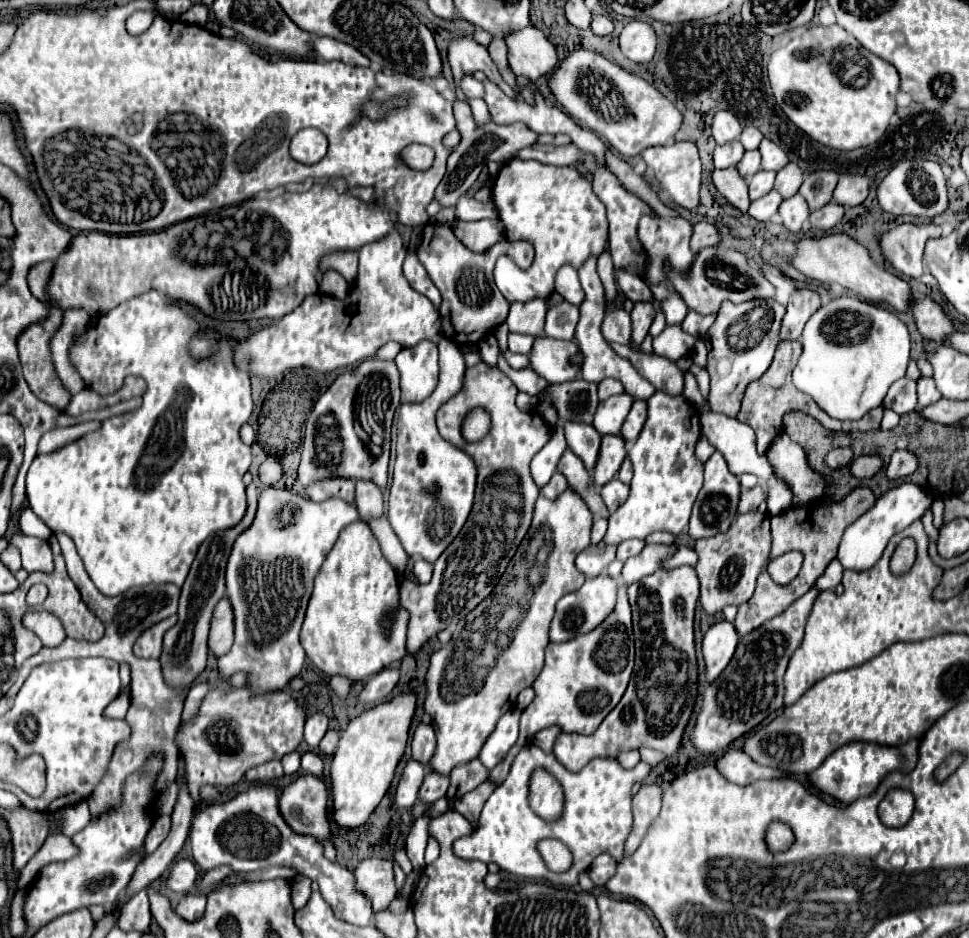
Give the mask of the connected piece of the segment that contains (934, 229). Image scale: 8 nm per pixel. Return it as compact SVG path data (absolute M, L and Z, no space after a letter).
M901 223L881 237L881 247L885 257L899 273L917 279L923 275L925 243L933 237L941 237L941 227L931 223Z

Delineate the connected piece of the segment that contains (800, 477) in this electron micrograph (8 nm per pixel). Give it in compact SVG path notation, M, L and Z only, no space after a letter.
M785 433L777 435L767 451L767 459L775 471L775 477L783 479L793 493L793 507L807 507L823 495L825 479L807 465L803 449L793 443Z

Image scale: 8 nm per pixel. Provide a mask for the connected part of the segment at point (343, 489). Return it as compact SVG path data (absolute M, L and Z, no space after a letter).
M325 479L307 487L307 495L313 501L325 501L331 497L339 497L347 503L355 501L355 483L351 479Z

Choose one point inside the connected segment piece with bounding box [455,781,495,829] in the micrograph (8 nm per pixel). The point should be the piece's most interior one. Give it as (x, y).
(471, 804)

